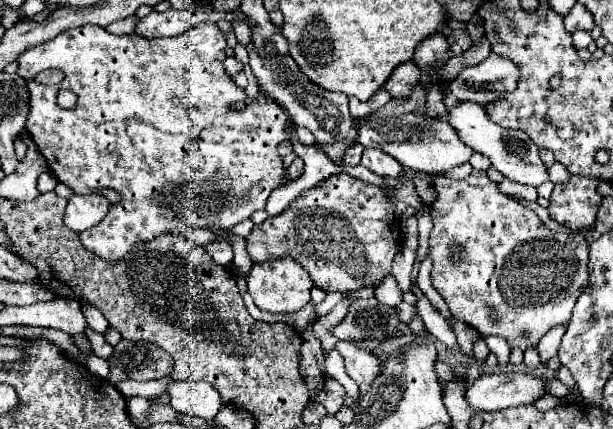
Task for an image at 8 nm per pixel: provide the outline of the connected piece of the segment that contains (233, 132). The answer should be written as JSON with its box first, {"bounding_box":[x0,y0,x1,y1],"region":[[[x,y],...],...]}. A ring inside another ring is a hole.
{"bounding_box":[16,23,288,261],"region":[[[200,23],[190,27],[188,31],[176,35],[176,37],[168,37],[168,39],[146,39],[140,35],[112,35],[106,29],[98,27],[98,25],[82,25],[82,27],[74,27],[74,29],[66,29],[60,35],[56,35],[54,39],[48,39],[40,45],[34,45],[32,49],[26,49],[16,61],[18,61],[18,75],[24,77],[26,85],[28,85],[28,93],[30,93],[30,113],[28,113],[28,121],[26,121],[26,129],[30,131],[34,143],[38,145],[38,149],[42,151],[42,155],[48,161],[50,171],[58,177],[58,181],[66,183],[76,195],[90,195],[90,193],[100,193],[102,189],[114,189],[120,195],[120,201],[114,205],[110,205],[108,215],[92,229],[80,233],[80,241],[82,245],[92,251],[94,255],[98,255],[104,261],[122,261],[126,257],[128,251],[132,251],[136,245],[142,243],[150,243],[160,235],[166,233],[188,233],[192,229],[200,229],[200,225],[204,225],[204,229],[222,229],[222,231],[230,231],[234,225],[238,225],[244,219],[250,219],[250,215],[258,209],[264,209],[266,199],[270,197],[270,193],[274,189],[278,189],[280,185],[286,183],[286,169],[282,163],[282,157],[278,155],[278,145],[280,141],[288,139],[288,131],[286,131],[286,123],[288,123],[288,115],[286,111],[272,99],[266,99],[262,95],[258,95],[256,101],[250,101],[244,93],[244,89],[236,87],[232,77],[226,75],[224,71],[224,49],[226,49],[226,37],[224,33],[218,29],[216,23]],[[46,69],[62,69],[66,73],[64,81],[58,85],[40,85],[34,81],[34,77],[40,71]],[[60,89],[68,89],[72,91],[78,99],[76,105],[72,109],[64,109],[56,103],[56,95]],[[234,103],[244,103],[244,109],[240,111],[232,111]]]}

